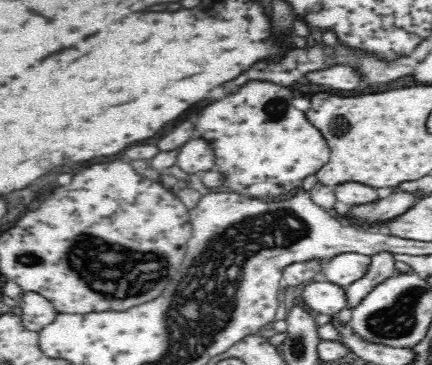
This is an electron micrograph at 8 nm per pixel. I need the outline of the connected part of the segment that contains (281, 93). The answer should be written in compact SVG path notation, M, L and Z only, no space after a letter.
M250 80L238 92L228 94L202 112L192 138L206 138L212 144L216 154L214 168L226 176L227 190L252 198L263 198L264 201L270 200L270 196L274 198L302 186L302 180L308 174L316 174L318 168L326 164L330 158L330 148L324 136L306 114L292 104L292 100L294 94L286 86L278 86L268 80Z

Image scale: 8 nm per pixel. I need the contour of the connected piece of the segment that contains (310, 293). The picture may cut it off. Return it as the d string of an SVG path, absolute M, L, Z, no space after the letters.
M314 281L303 288L304 305L320 314L336 315L347 306L345 287L330 281Z

